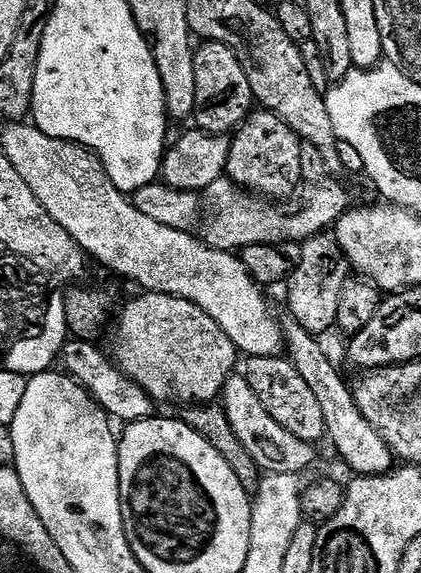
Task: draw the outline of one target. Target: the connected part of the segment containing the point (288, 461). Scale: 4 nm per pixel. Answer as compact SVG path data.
M233 375L228 378L222 394L222 408L234 435L238 437L238 443L245 448L245 451L250 455L250 459L254 459L256 466L265 474L303 474L305 472L304 469L310 468L315 463L316 453L312 450L315 449L313 442L298 439L296 435L290 435L290 431L286 431L286 427L274 423L270 411L266 411L266 407L262 407L262 403L256 398L254 391L250 387L250 383L243 375Z

